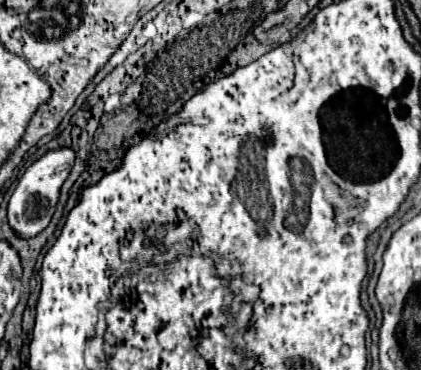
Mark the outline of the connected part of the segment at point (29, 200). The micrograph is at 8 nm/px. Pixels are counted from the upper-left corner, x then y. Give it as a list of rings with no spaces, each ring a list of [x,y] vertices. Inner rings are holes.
[[[59,147],[59,149],[47,151],[23,173],[17,189],[13,191],[13,195],[9,199],[9,209],[7,209],[9,225],[11,225],[11,229],[15,229],[17,235],[27,237],[27,239],[35,237],[51,223],[51,217],[53,217],[57,201],[59,201],[61,185],[69,177],[73,163],[75,163],[75,151],[69,147]]]

